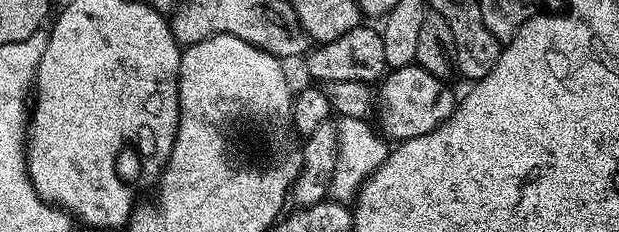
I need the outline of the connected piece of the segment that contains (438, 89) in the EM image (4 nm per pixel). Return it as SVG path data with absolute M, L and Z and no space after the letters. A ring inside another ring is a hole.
M404 66L401 70L393 70L383 79L384 94L382 90L382 108L384 104L384 130L383 133L389 139L403 140L429 134L435 126L447 121L452 115L452 111L458 105L457 95L452 95L452 90L441 79L435 78L433 74L428 74L421 66Z

